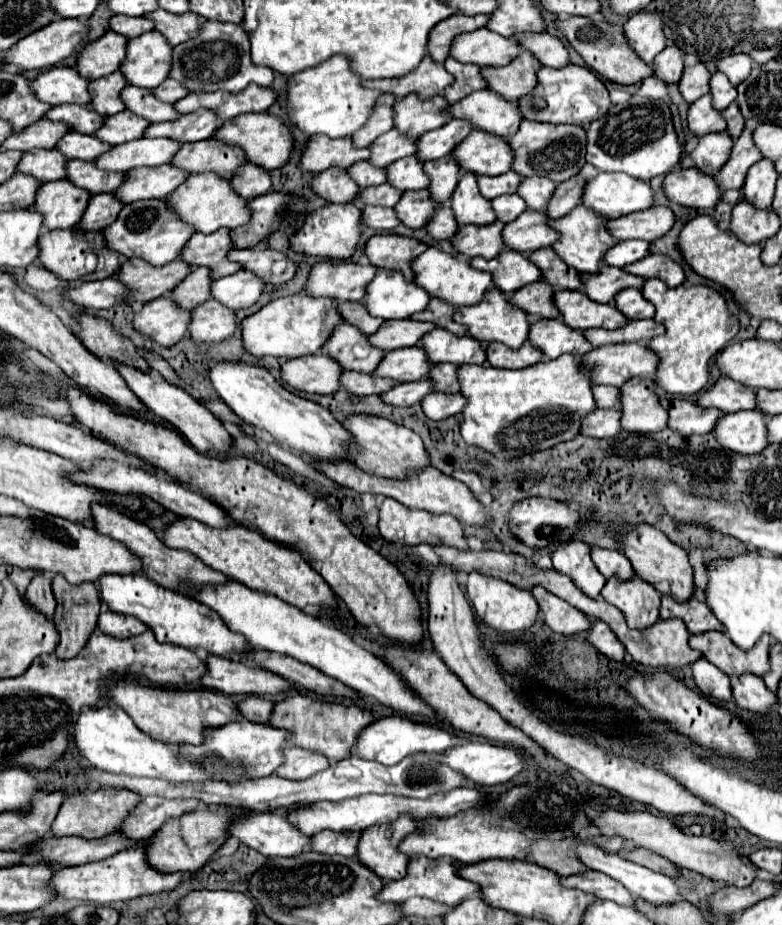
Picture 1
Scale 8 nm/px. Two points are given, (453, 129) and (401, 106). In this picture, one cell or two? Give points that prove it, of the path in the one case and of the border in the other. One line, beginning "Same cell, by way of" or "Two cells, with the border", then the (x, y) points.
Two cells, with the border (416, 139), (426, 132), (441, 128), (451, 119)

